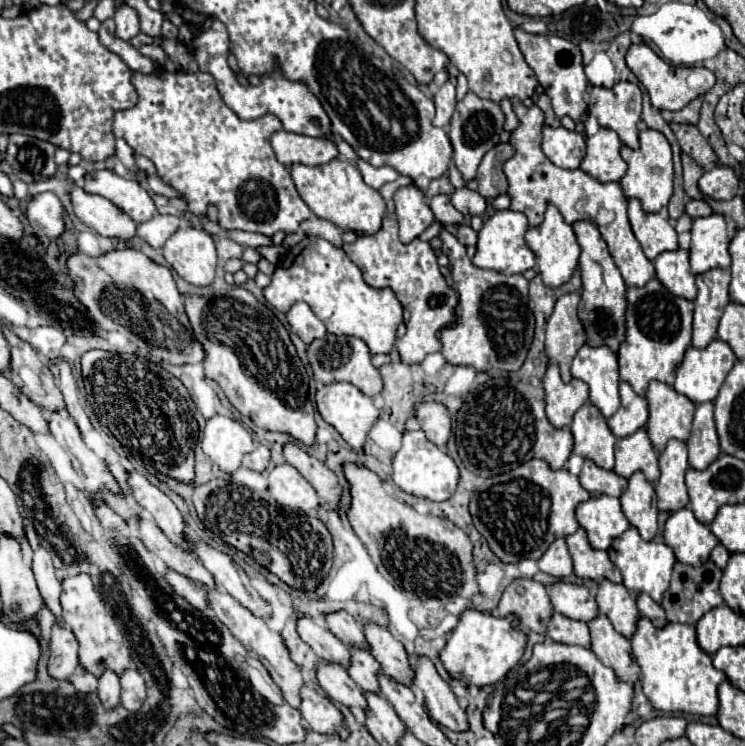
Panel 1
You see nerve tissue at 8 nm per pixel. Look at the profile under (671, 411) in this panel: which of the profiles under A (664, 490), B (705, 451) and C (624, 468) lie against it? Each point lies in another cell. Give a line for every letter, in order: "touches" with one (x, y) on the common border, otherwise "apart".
A: touches (669, 441)
B: touches (691, 424)
C: touches (651, 441)

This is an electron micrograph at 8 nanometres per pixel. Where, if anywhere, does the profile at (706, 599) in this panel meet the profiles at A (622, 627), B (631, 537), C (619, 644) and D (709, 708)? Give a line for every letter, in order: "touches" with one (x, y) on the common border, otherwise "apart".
A: apart
B: touches (669, 583)
C: apart
D: touches (682, 622)

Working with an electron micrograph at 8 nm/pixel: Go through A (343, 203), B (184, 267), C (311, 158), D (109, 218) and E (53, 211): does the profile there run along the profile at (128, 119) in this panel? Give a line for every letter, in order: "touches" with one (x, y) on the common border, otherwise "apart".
A: touches (299, 193)
B: touches (195, 226)
C: touches (275, 153)
D: apart
E: apart

